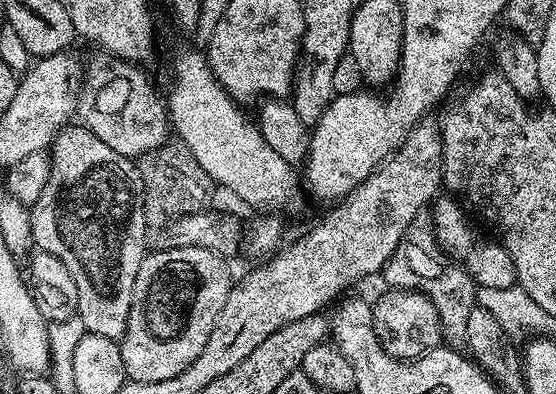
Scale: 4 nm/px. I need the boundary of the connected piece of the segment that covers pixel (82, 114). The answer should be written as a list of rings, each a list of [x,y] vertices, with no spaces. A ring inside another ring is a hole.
[[[109,62],[102,68],[93,68],[85,80],[85,89],[80,89],[75,112],[80,123],[89,129],[95,138],[107,142],[115,154],[140,158],[166,143],[171,125],[167,115],[167,104],[157,97],[149,80],[140,72],[140,67],[129,62]]]

